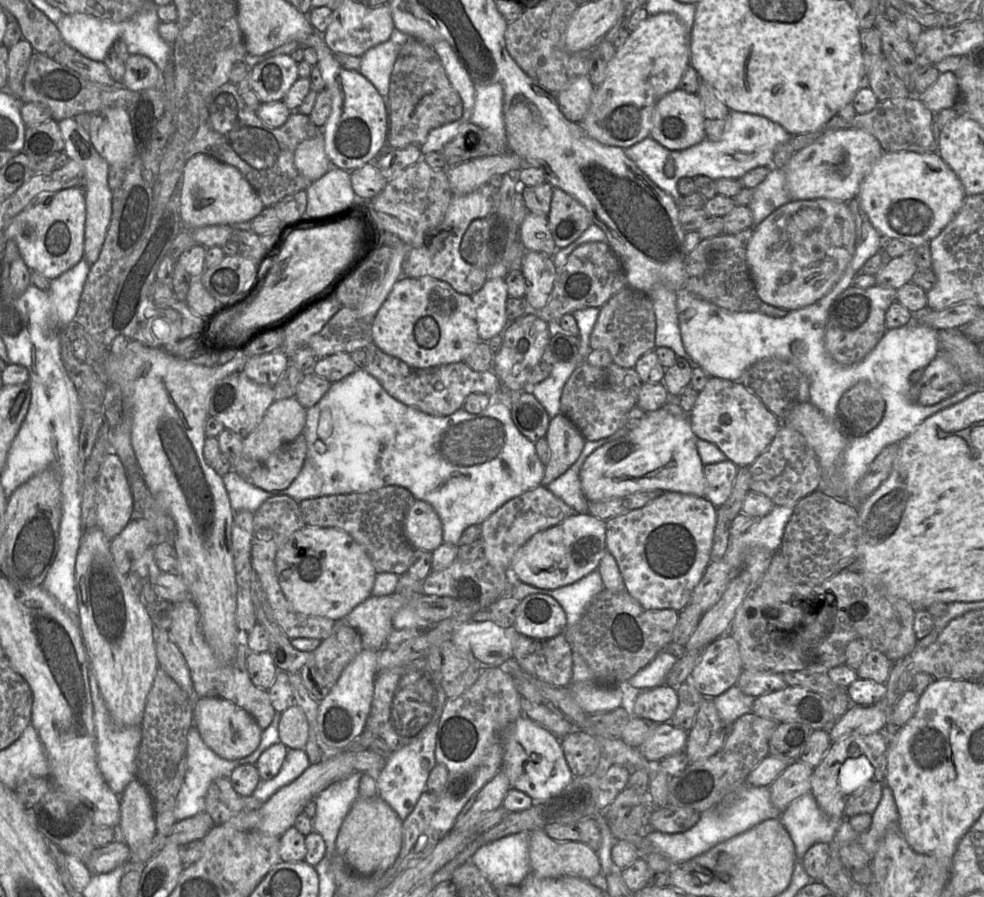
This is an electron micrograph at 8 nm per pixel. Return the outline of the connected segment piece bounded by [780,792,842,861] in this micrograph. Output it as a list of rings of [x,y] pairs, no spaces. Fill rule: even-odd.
[[[811,792],[793,800],[780,821],[789,833],[798,861],[815,843],[831,843],[842,819],[831,818],[818,806]]]

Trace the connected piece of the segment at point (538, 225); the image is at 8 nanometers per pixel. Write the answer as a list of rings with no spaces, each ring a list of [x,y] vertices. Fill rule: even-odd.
[[[528,212],[519,226],[519,240],[526,251],[544,253],[553,257],[558,249],[548,225],[547,216]]]

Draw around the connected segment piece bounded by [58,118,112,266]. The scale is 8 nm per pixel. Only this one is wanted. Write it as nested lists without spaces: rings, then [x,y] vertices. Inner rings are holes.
[[[74,118],[60,120],[58,127],[64,139],[65,154],[69,159],[78,162],[84,170],[86,220],[83,258],[92,266],[99,257],[111,219],[112,191],[108,185],[109,164],[92,145],[88,132],[80,126]]]

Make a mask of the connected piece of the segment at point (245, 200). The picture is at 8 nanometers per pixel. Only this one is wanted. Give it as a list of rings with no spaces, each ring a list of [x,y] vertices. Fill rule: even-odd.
[[[196,154],[186,161],[182,182],[180,216],[187,228],[250,222],[265,208],[254,188],[237,168],[206,154]]]

